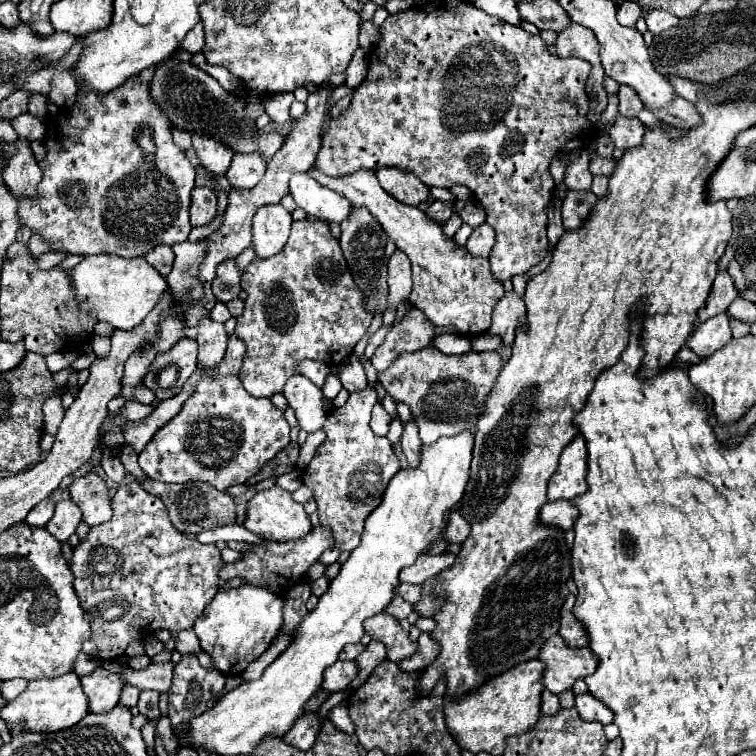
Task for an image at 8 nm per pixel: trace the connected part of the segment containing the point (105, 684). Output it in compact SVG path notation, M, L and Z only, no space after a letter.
M96 667L90 675L84 675L82 687L84 687L84 693L88 695L90 711L106 713L106 709L112 709L118 703L124 685L126 681L122 679L122 675L112 673L104 667Z

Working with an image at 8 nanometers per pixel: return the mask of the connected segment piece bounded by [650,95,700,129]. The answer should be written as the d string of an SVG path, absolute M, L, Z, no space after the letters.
M674 95L672 103L664 109L650 109L662 123L678 127L678 129L690 129L694 125L700 123L700 115L696 113L694 105L690 101L686 101L684 97Z

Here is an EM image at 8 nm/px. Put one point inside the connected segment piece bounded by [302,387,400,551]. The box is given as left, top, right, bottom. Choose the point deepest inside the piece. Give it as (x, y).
(351, 469)

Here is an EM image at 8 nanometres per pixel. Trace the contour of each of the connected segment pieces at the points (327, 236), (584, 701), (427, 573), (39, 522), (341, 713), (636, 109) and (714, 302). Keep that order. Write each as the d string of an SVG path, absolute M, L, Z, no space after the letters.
M294 221L286 247L272 259L254 259L242 275L242 289L248 293L246 309L238 317L236 335L246 343L244 365L240 379L244 389L254 397L272 397L280 393L290 375L294 375L294 363L300 359L316 359L326 365L342 365L356 343L364 337L372 323L372 315L364 309L362 293L356 289L348 265L344 261L340 243L334 241L328 223L324 221Z
M592 693L576 695L576 709L584 721L600 721L602 725L608 725L614 717L612 709L608 709L600 699L592 697Z
M440 553L440 555L420 555L414 565L406 567L400 571L400 581L422 585L426 579L432 575L448 569L456 557L450 553Z
M44 499L28 513L24 523L28 523L30 527L44 527L52 519L52 513L54 513L54 503L50 499Z
M344 703L332 707L326 717L328 717L340 731L346 731L346 733L350 733L350 735L354 733L354 725L352 725L352 719L348 717L348 707L346 707Z
M620 85L618 99L620 99L620 113L624 117L636 117L644 107L640 97L634 93L634 89L630 85Z
M718 271L716 281L712 285L712 291L710 291L704 307L698 313L696 325L700 325L702 321L706 321L708 317L724 313L728 309L728 305L732 303L732 299L736 299L736 297L738 297L738 289L736 289L734 279L730 277L730 273L728 271Z

